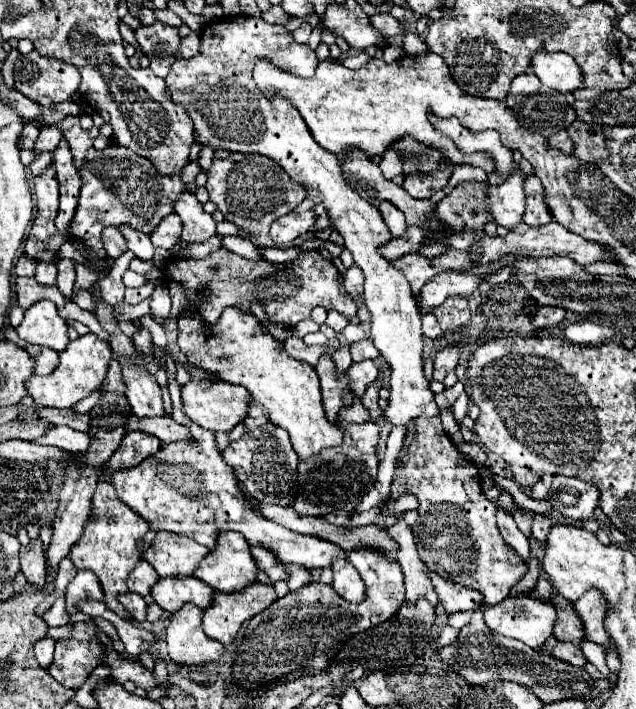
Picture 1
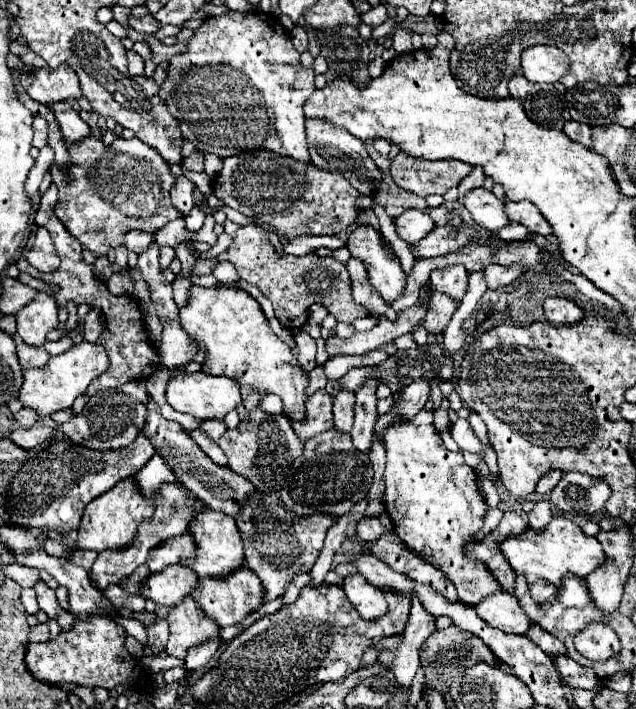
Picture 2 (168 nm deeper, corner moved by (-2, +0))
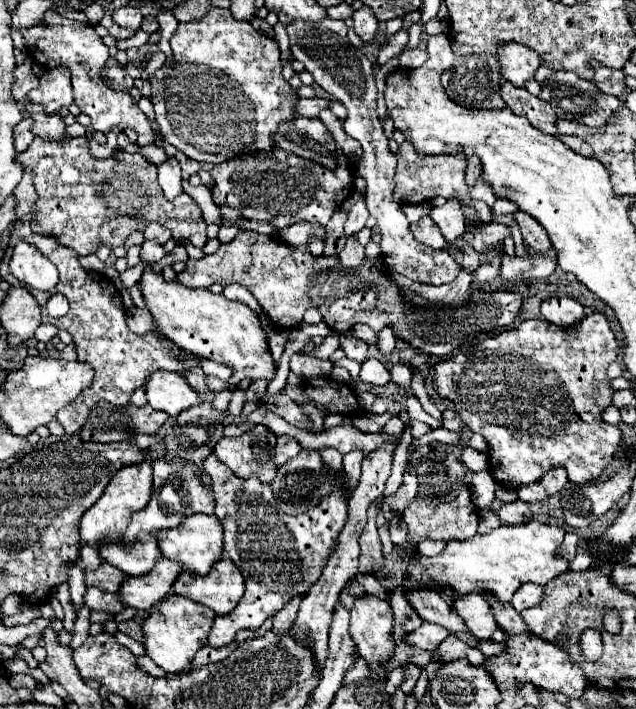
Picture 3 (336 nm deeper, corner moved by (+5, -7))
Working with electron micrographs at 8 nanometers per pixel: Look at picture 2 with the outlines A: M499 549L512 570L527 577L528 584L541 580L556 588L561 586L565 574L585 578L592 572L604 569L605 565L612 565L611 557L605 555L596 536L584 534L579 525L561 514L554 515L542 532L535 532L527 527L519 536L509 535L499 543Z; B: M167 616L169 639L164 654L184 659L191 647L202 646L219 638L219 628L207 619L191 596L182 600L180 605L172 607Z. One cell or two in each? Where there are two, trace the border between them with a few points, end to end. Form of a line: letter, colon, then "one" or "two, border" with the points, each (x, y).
A: one
B: one

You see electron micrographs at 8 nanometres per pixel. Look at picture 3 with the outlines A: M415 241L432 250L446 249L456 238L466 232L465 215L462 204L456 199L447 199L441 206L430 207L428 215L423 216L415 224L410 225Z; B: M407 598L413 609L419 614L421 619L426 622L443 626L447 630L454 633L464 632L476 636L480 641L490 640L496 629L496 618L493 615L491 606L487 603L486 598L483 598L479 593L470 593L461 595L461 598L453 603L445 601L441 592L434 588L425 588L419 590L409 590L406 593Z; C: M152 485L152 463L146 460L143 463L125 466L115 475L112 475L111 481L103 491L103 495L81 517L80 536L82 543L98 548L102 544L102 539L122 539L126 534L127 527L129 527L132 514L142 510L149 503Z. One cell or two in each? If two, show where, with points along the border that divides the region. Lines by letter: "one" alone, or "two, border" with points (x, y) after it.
A: two, border (428, 214), (436, 228), (450, 244)
B: two, border (450, 603), (450, 607), (463, 622), (463, 626), (468, 632)
C: one

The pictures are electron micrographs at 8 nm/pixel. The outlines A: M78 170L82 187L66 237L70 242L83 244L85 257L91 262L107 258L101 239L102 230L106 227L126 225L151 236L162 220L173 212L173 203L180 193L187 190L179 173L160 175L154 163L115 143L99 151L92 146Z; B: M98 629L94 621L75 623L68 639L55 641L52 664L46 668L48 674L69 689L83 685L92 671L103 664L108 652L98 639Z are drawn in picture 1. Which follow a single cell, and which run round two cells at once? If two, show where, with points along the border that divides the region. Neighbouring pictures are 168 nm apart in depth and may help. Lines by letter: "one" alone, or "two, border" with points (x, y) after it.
A: one
B: one

